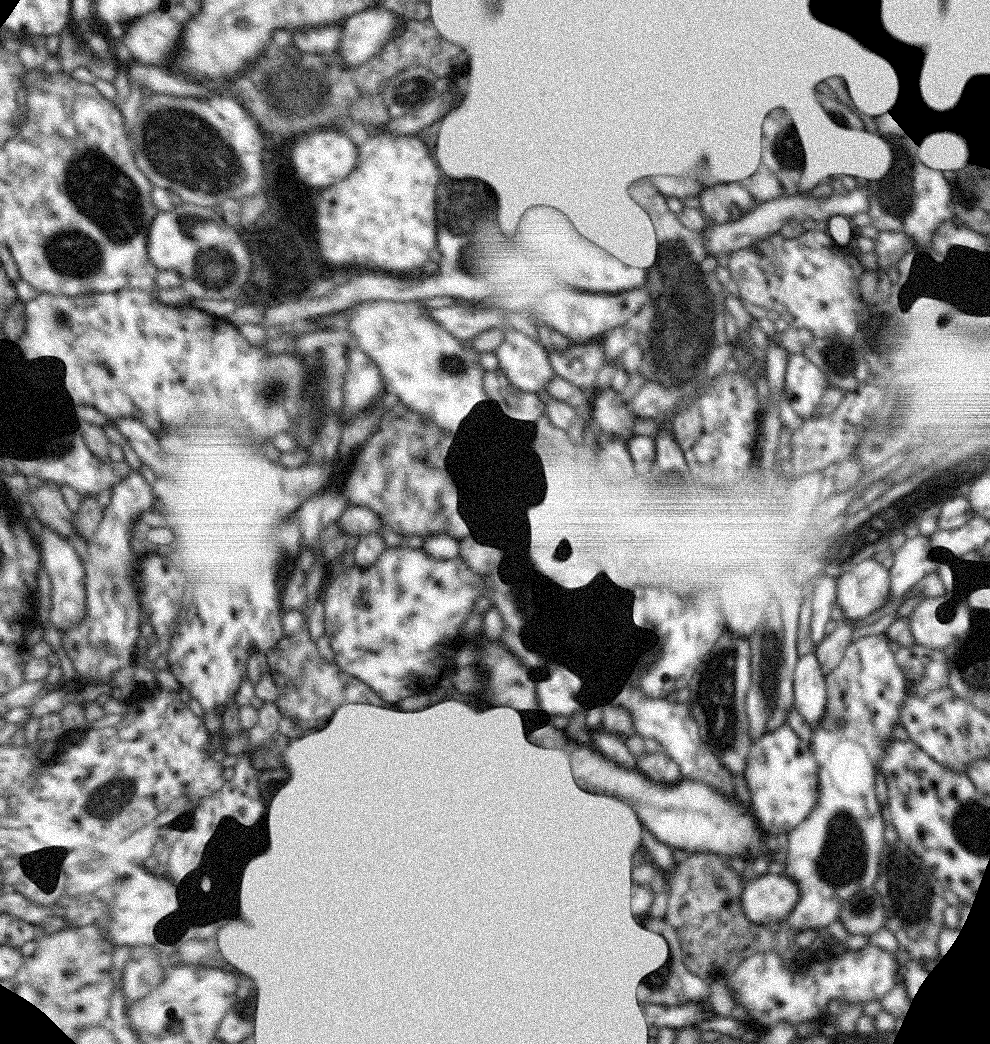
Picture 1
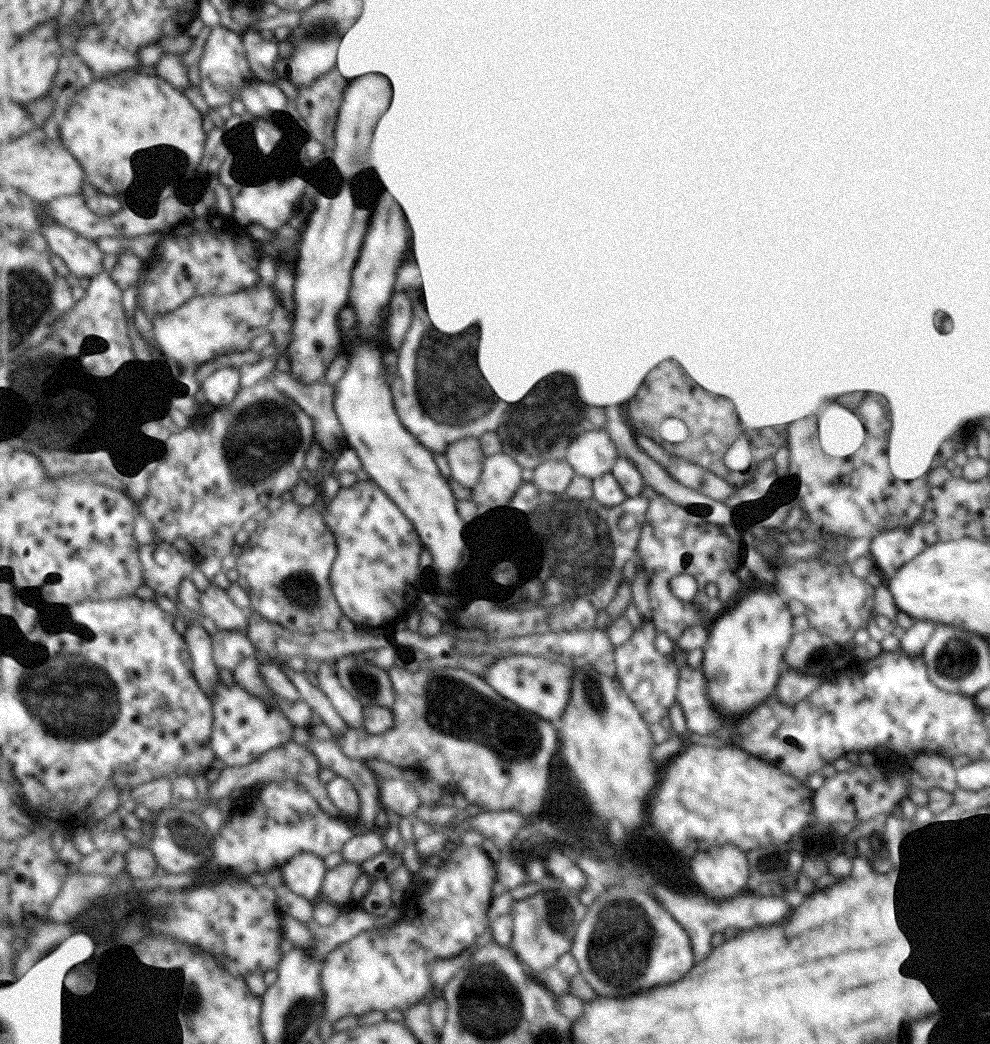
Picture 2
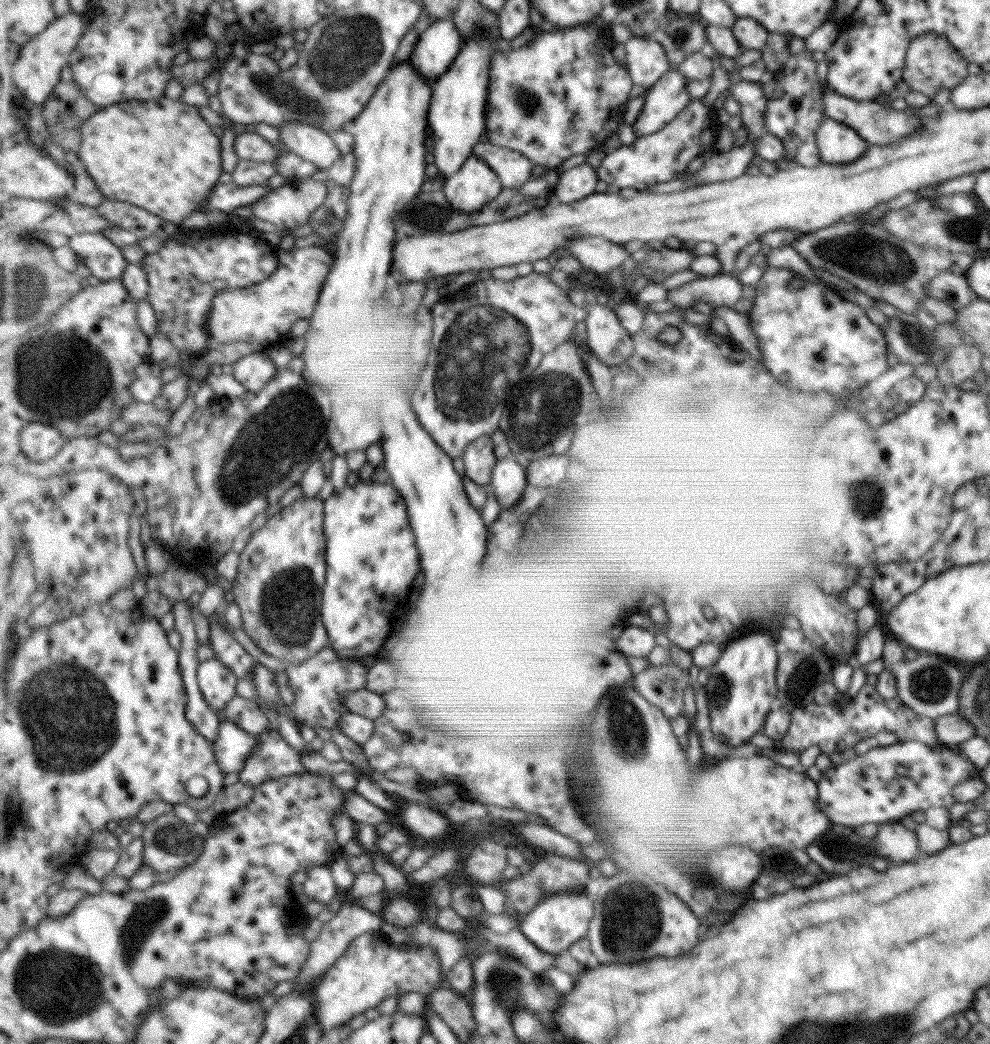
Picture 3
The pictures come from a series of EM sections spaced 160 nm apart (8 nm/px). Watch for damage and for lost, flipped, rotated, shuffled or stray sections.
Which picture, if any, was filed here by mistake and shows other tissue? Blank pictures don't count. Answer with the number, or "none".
none

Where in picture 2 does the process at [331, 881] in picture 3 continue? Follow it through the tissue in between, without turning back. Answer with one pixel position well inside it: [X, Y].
[305, 874]

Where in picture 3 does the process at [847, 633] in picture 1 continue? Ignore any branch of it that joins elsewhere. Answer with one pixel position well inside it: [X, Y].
[515, 170]

